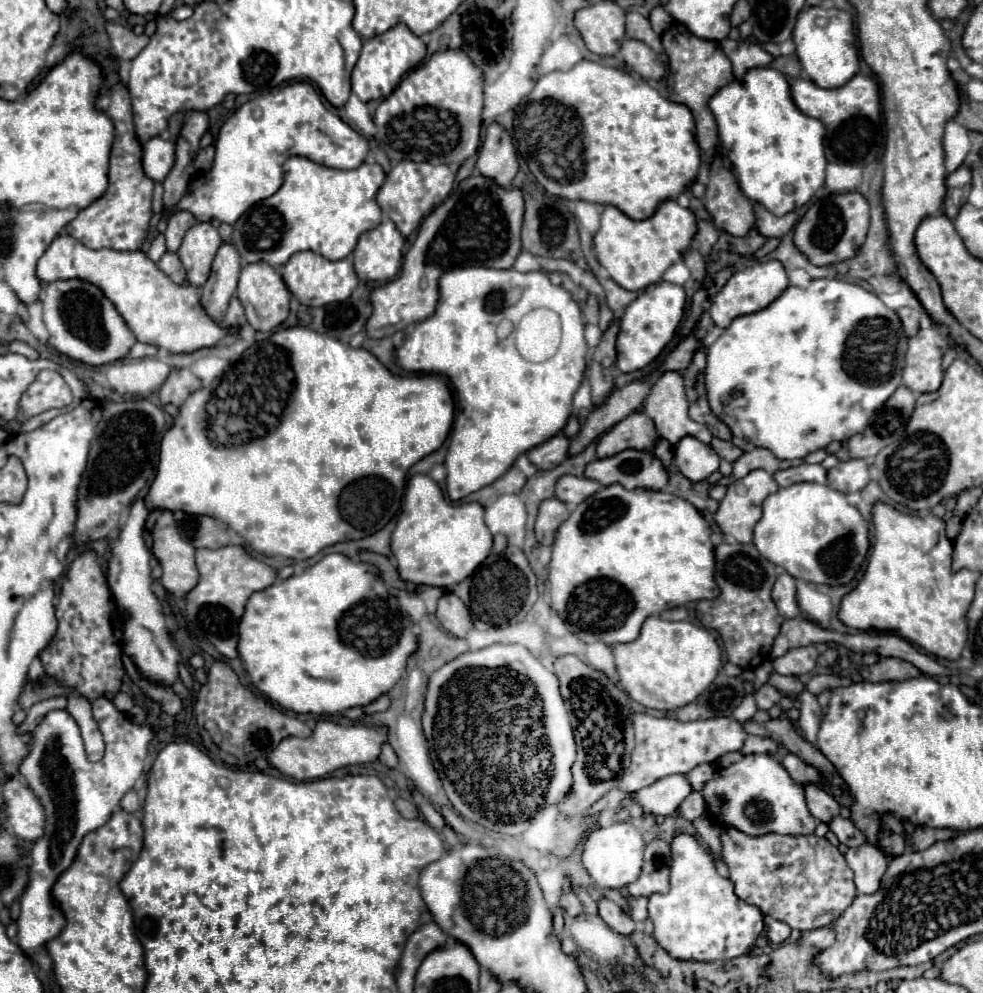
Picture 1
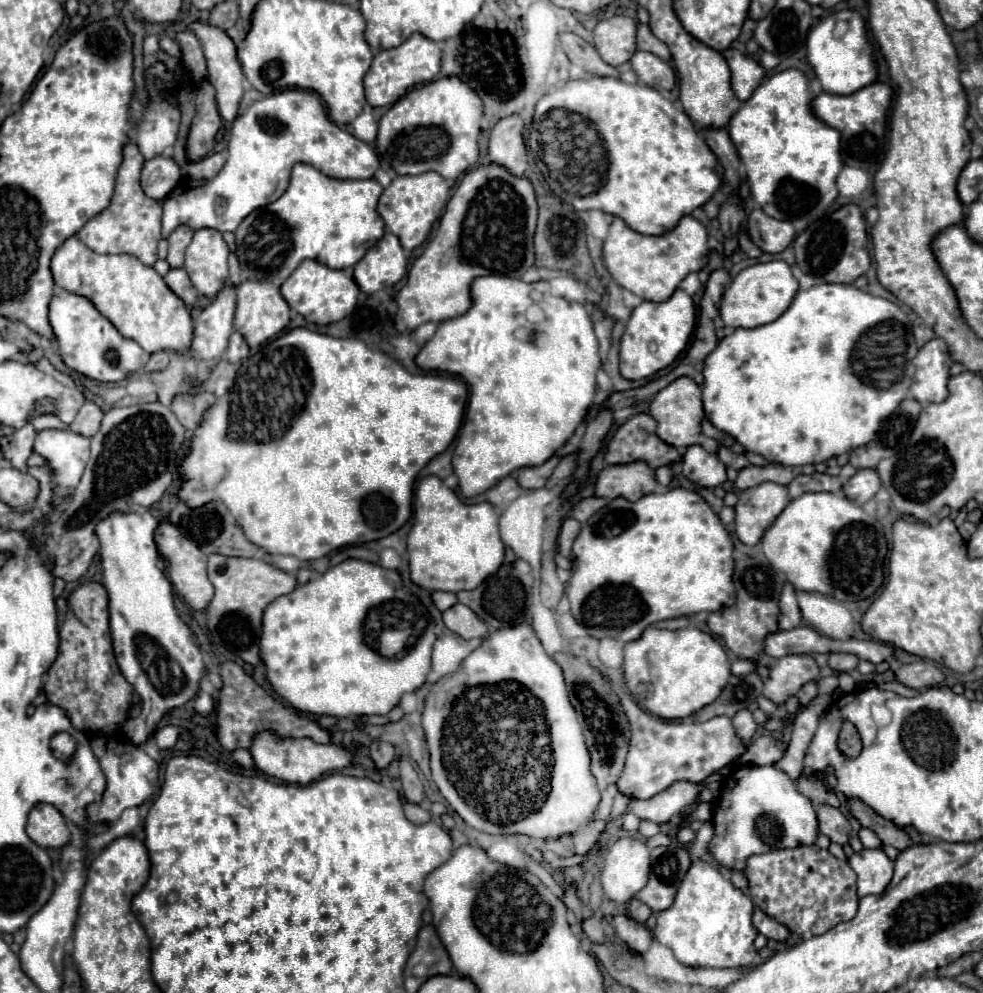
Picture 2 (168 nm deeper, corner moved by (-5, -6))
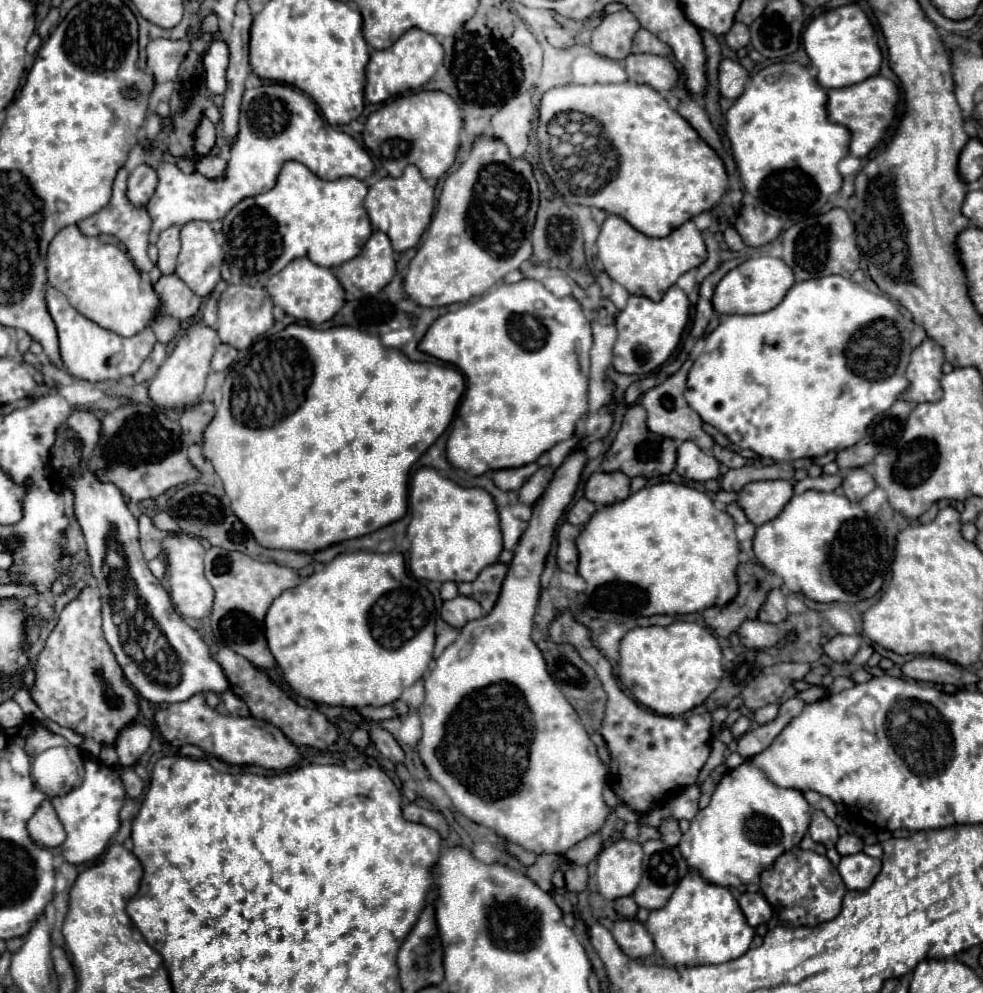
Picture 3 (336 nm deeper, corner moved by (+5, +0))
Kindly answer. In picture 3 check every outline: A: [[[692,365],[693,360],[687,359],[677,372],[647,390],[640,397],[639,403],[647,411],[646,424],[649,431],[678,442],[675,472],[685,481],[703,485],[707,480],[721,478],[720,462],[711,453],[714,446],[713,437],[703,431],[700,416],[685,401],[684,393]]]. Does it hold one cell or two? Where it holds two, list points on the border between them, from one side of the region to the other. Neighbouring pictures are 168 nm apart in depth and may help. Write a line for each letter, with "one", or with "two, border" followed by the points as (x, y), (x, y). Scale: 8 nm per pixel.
A: two, border (678, 443), (690, 439), (705, 451), (710, 452)

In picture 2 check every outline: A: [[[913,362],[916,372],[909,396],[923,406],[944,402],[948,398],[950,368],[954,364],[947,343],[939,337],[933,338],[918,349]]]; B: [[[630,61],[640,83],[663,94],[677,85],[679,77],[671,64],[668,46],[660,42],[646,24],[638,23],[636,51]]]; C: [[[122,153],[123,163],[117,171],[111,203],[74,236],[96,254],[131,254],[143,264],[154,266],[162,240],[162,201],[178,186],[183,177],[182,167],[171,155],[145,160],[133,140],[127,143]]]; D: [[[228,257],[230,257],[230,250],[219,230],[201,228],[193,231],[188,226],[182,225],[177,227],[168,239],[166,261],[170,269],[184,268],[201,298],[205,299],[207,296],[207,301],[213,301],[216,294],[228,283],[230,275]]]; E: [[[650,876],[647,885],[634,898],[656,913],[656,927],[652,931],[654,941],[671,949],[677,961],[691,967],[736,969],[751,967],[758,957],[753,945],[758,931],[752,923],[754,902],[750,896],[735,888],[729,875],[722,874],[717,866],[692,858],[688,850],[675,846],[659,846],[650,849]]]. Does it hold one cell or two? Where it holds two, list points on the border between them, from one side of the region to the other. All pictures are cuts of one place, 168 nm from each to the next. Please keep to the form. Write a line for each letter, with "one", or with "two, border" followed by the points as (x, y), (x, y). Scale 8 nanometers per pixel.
A: one
B: two, border (636, 51), (639, 49), (650, 51), (670, 63)
C: two, border (146, 160), (139, 175), (139, 184), (147, 196), (161, 202)
D: two, border (194, 231), (183, 254), (182, 267)
E: two, border (693, 858), (670, 906), (656, 913)

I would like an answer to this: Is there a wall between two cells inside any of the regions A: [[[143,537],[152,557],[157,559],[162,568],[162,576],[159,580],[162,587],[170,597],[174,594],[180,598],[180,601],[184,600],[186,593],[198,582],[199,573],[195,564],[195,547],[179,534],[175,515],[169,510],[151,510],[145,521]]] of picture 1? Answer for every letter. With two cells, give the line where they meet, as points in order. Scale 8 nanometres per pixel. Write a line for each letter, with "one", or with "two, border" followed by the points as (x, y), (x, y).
A: one

